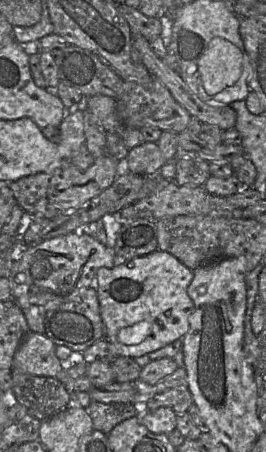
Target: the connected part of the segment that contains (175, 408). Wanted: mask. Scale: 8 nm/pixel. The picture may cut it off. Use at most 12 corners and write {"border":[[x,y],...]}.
{"border":[[188,388],[157,394],[145,404],[134,404],[141,423],[147,412],[170,408],[181,415],[194,405]]}

